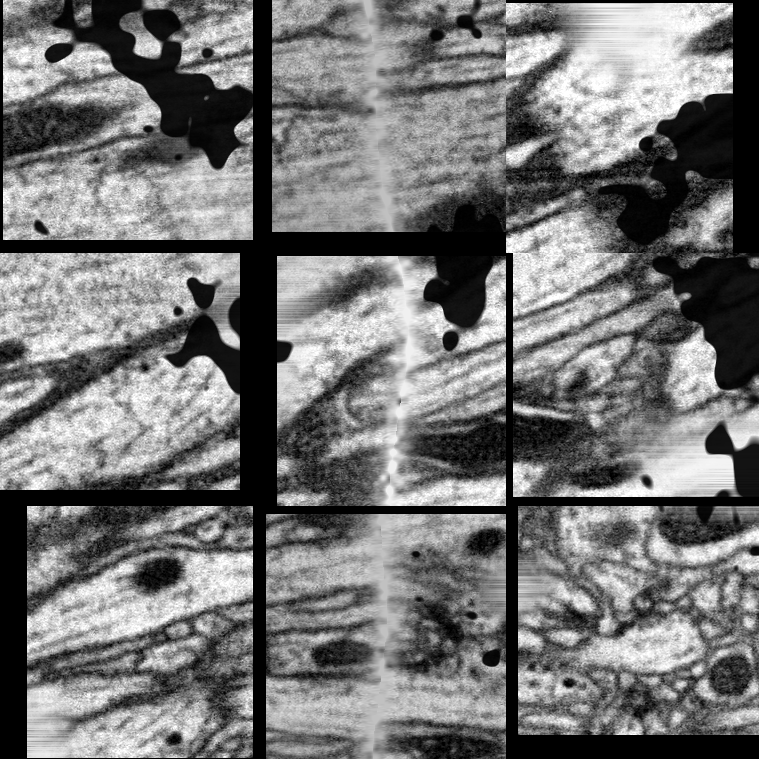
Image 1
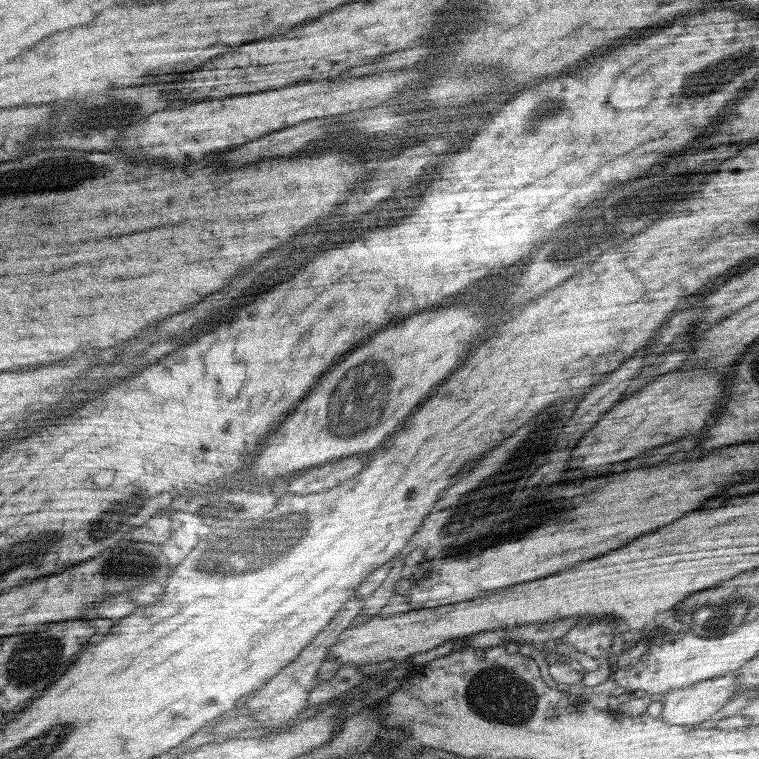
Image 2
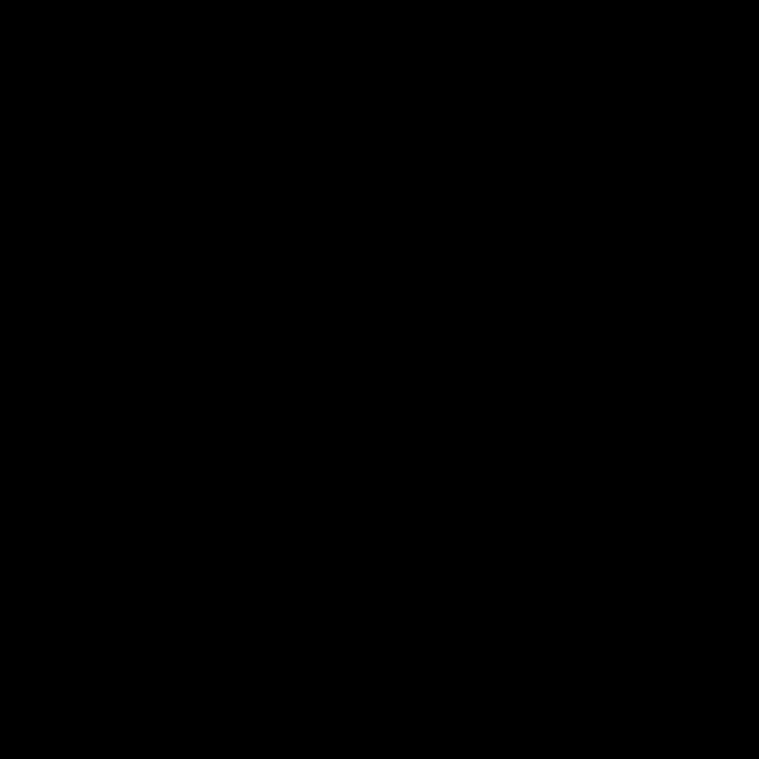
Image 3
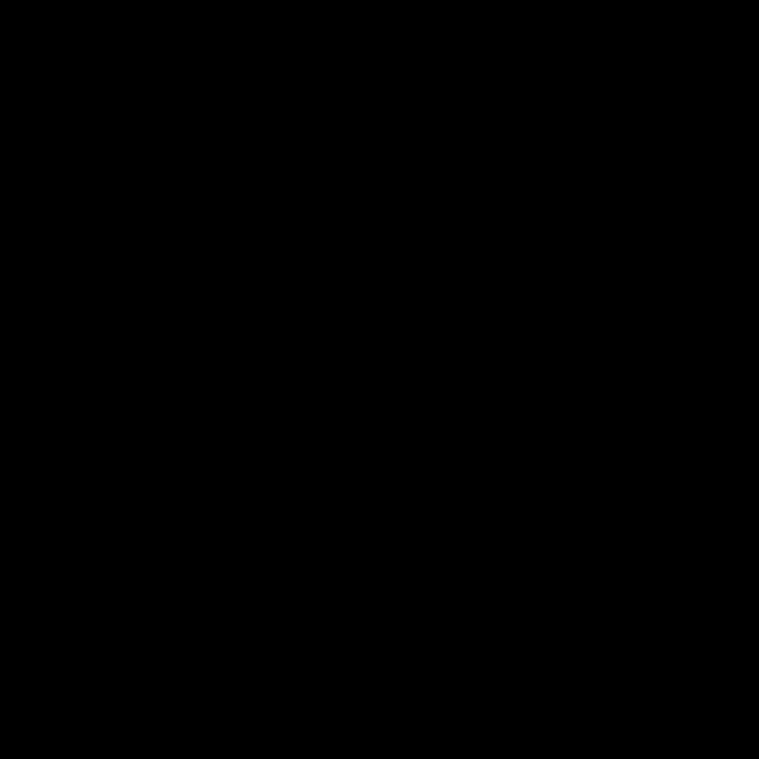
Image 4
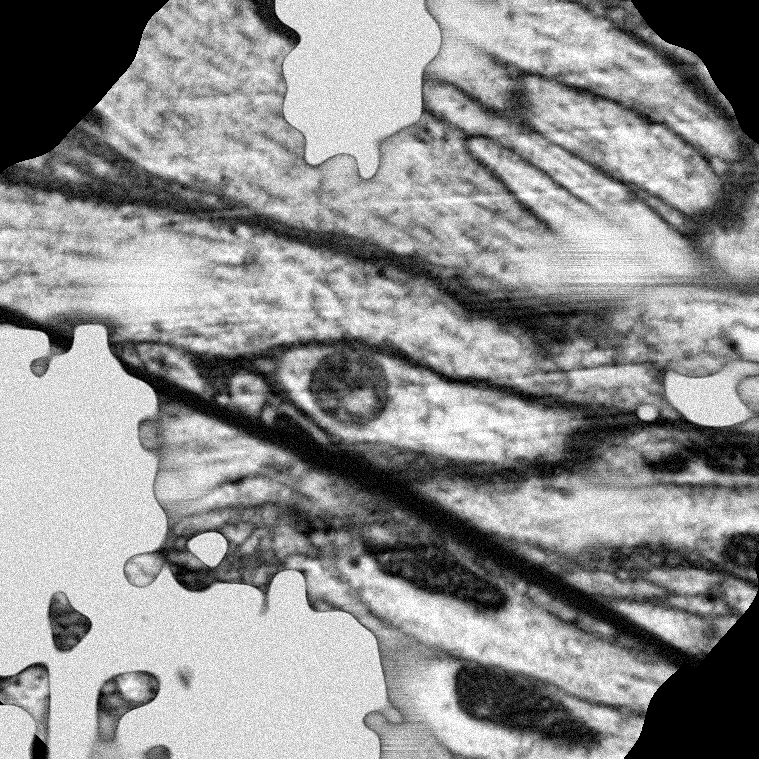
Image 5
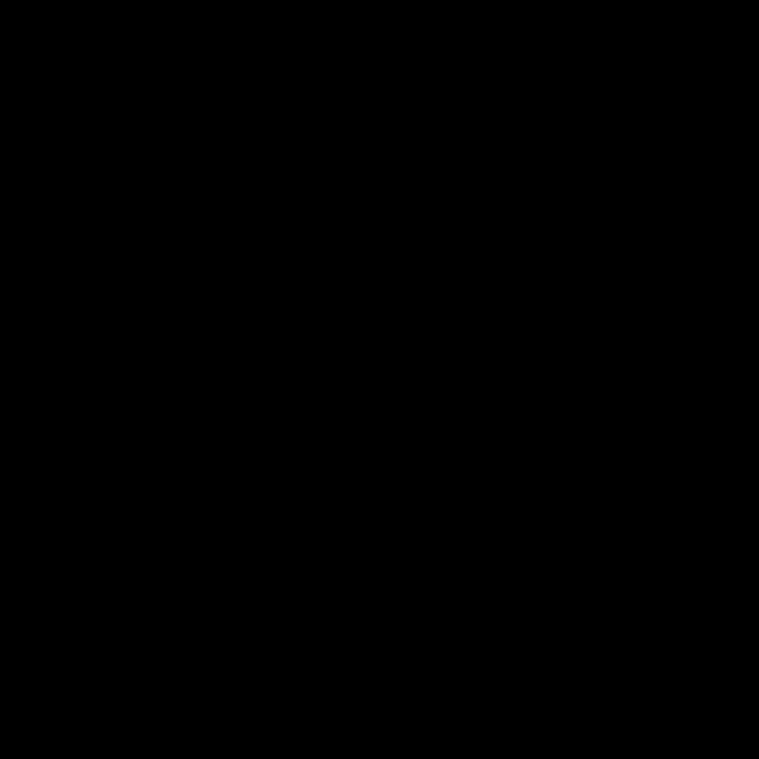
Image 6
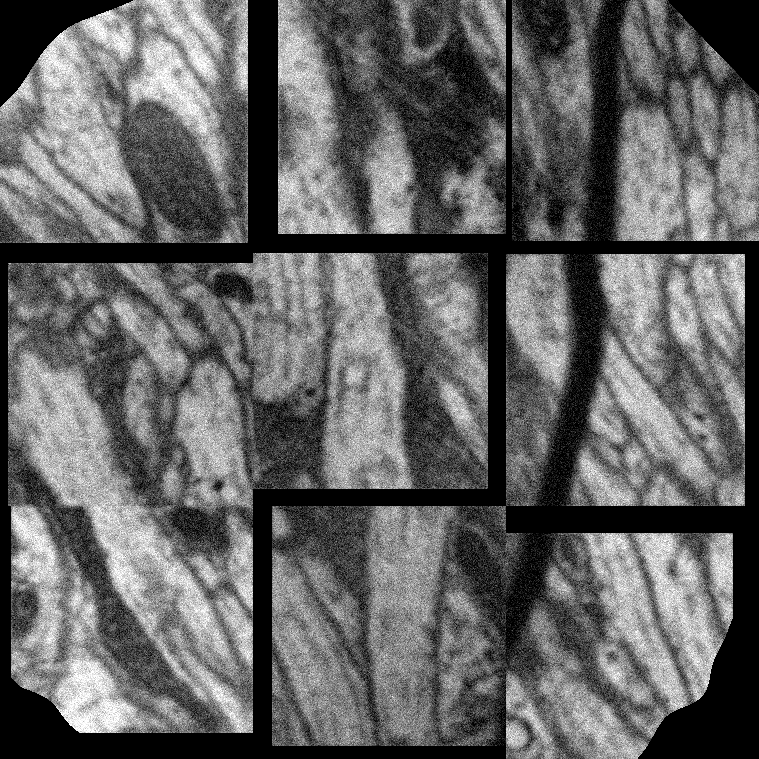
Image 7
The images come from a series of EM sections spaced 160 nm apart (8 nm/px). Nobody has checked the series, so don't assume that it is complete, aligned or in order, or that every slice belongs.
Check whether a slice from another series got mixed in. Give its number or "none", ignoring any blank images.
none

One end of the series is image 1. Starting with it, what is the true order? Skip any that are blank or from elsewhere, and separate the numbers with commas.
1, 5, 2, 7

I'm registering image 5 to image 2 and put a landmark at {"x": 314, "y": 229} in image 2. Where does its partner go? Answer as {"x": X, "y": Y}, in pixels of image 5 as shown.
{"x": 407, "y": 236}

